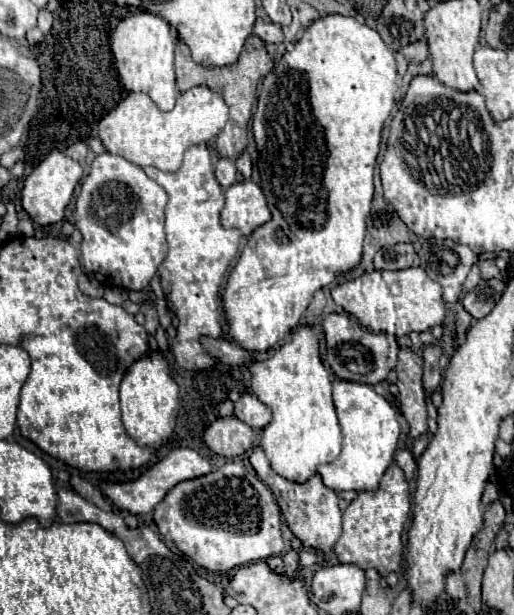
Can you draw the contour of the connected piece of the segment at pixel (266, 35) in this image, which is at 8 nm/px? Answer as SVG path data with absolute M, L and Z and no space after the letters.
M262 19L256 21L254 35L258 35L264 43L276 43L276 45L280 45L284 41L282 27L280 25L274 25L274 23L264 23Z

